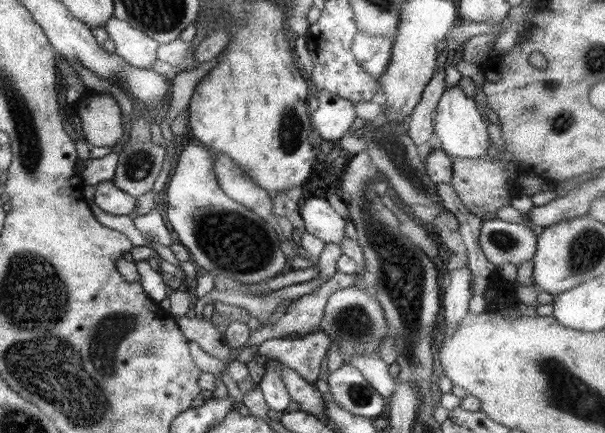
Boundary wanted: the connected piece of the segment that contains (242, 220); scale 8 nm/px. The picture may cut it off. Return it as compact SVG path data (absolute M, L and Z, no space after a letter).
M185 145L166 186L166 220L178 243L186 249L199 272L207 271L226 282L255 285L276 277L289 264L289 256L280 250L282 237L277 228L228 198L216 179L212 151Z

